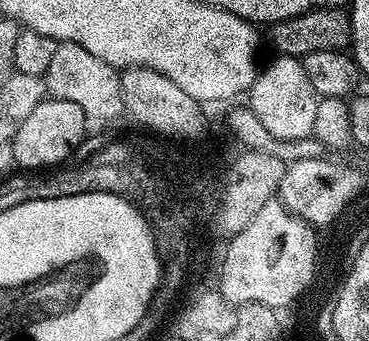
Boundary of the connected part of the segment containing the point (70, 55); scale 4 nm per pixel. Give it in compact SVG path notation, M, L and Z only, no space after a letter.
M57 42L50 69L46 69L42 78L51 98L74 101L74 105L78 105L78 109L82 109L82 113L93 124L108 123L125 114L117 68L106 65L106 61L98 61L98 57L94 57L94 53L87 49L82 49L82 45Z

